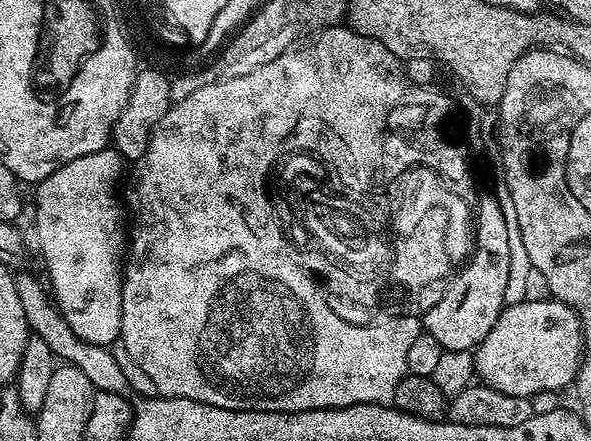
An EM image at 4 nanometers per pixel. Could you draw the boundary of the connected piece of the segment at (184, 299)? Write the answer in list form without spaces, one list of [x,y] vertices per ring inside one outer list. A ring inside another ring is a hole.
[[[338,24],[320,31],[308,44],[284,50],[278,58],[271,60],[271,64],[263,64],[263,68],[255,68],[255,72],[247,72],[247,76],[224,78],[221,82],[199,88],[199,92],[191,92],[187,100],[174,102],[163,120],[159,120],[147,152],[136,163],[133,187],[129,190],[133,230],[131,226],[127,257],[123,262],[119,342],[127,348],[131,360],[135,360],[135,364],[151,376],[160,397],[186,398],[228,410],[258,410],[276,414],[392,403],[395,387],[409,373],[407,351],[411,349],[415,336],[423,332],[422,319],[418,315],[416,318],[413,314],[402,313],[389,322],[389,326],[357,330],[357,326],[345,326],[341,318],[333,318],[333,314],[325,310],[325,302],[317,298],[317,290],[309,286],[309,278],[301,278],[301,274],[297,274],[297,266],[285,258],[285,250],[281,250],[281,222],[285,222],[285,218],[337,218],[337,206],[361,206],[361,202],[321,202],[321,166],[329,166],[329,162],[325,162],[325,158],[329,158],[325,150],[333,150],[333,146],[325,146],[325,142],[333,138],[333,130],[329,130],[329,126],[341,126],[341,134],[349,134],[349,126],[381,126],[381,114],[369,114],[367,111],[393,106],[397,97],[405,94],[407,79],[401,66],[404,66],[402,59],[387,52],[383,44]]]

